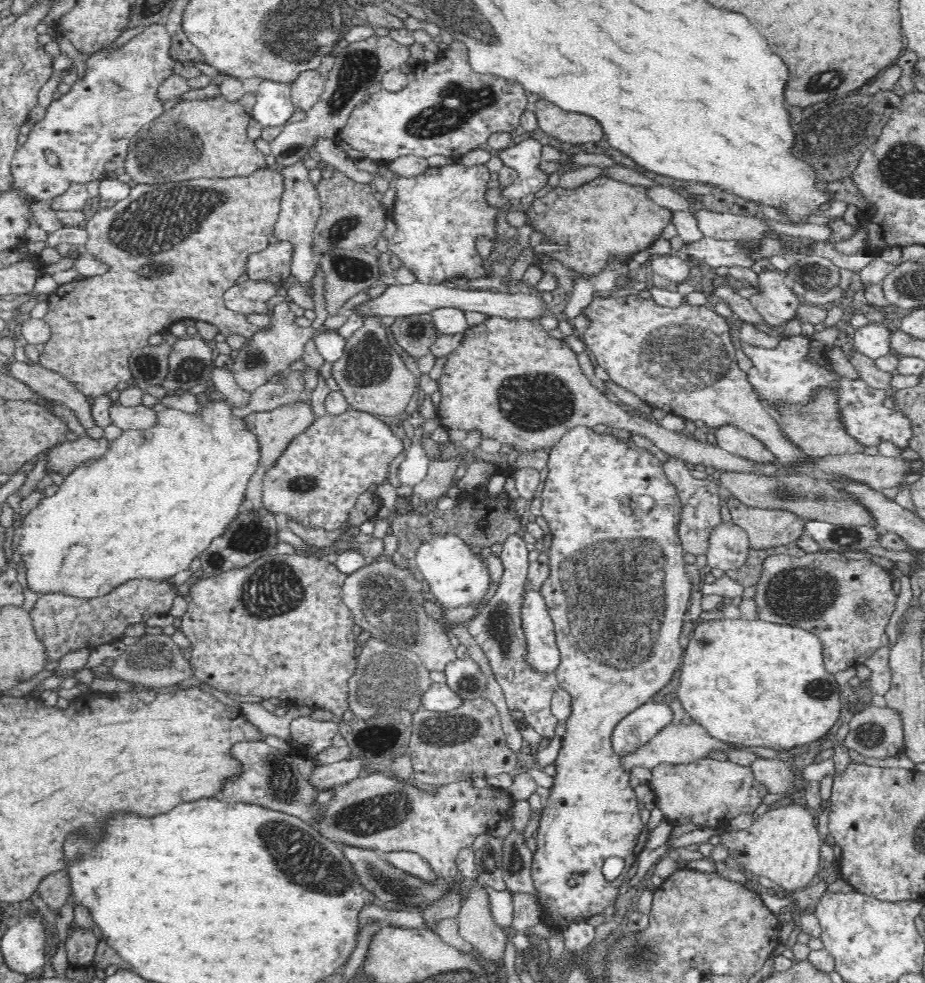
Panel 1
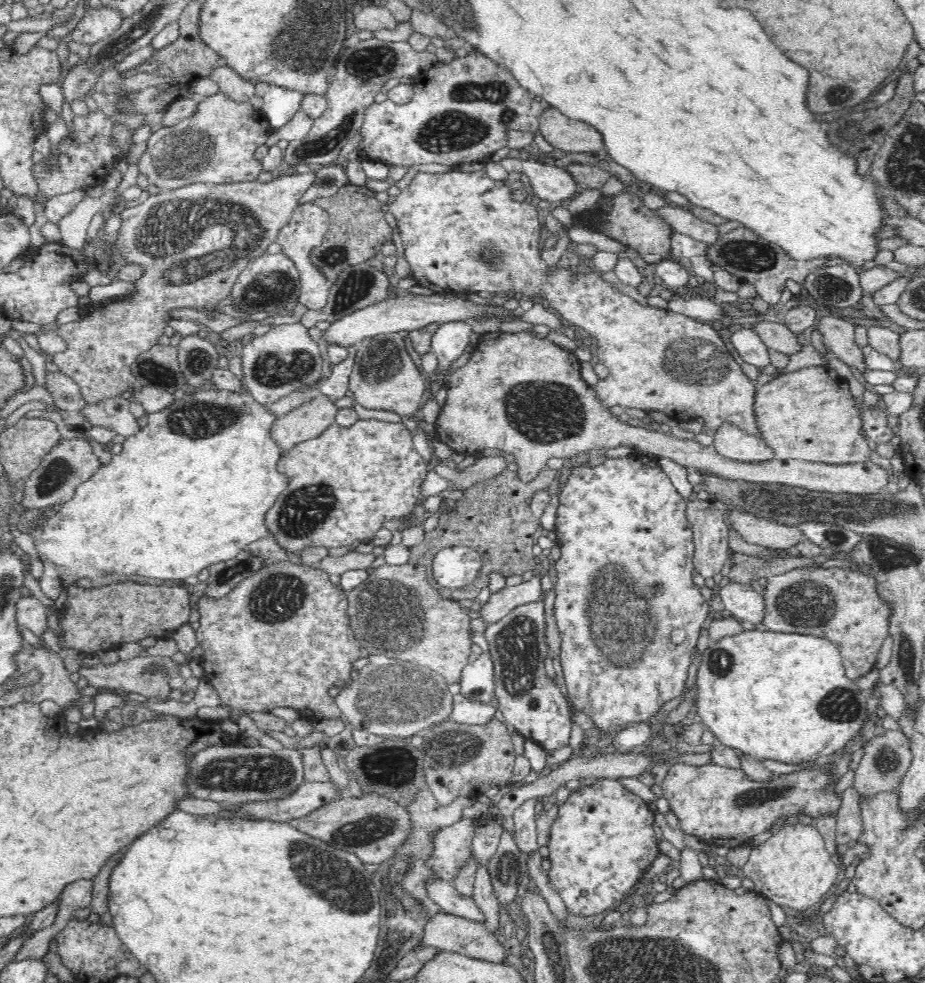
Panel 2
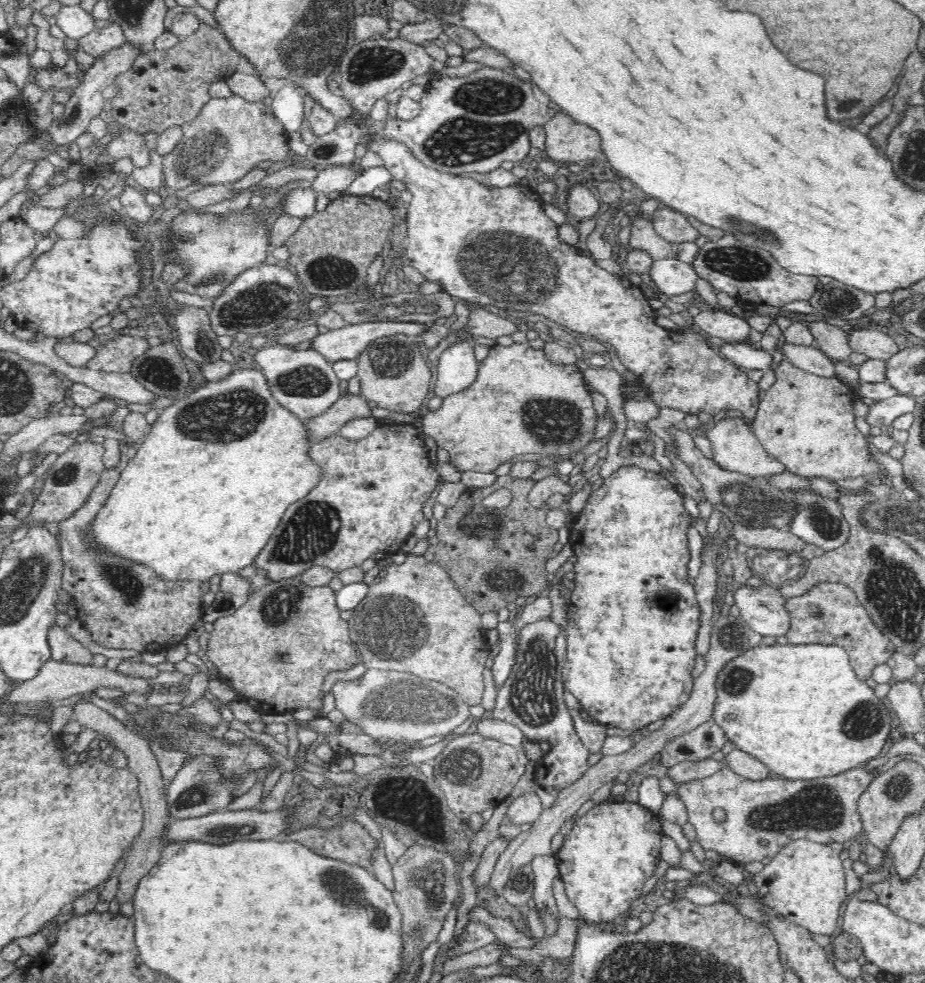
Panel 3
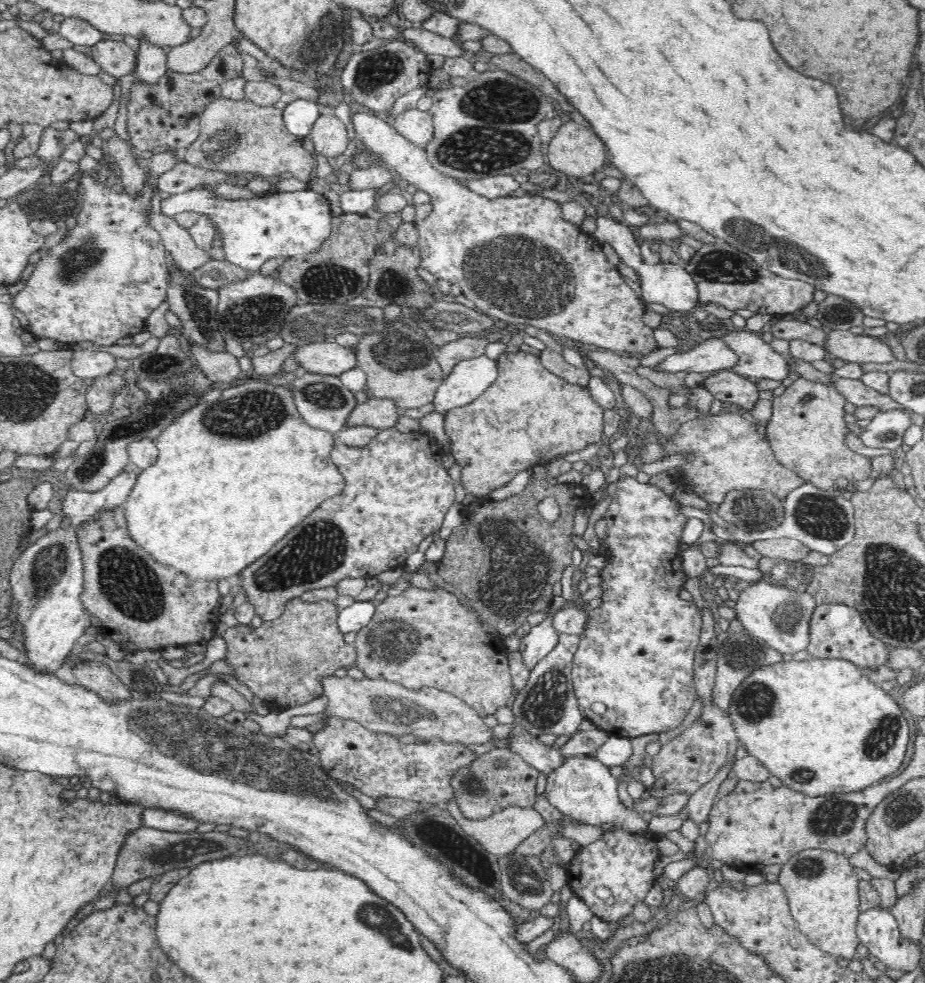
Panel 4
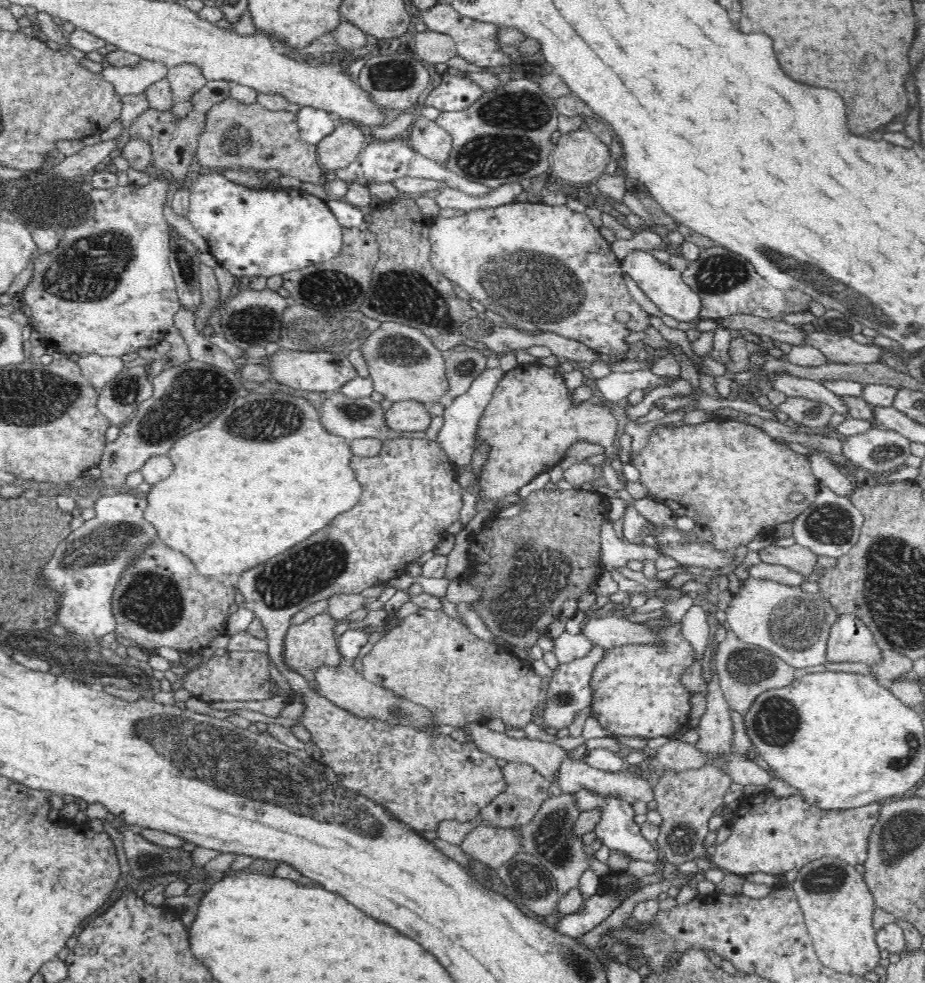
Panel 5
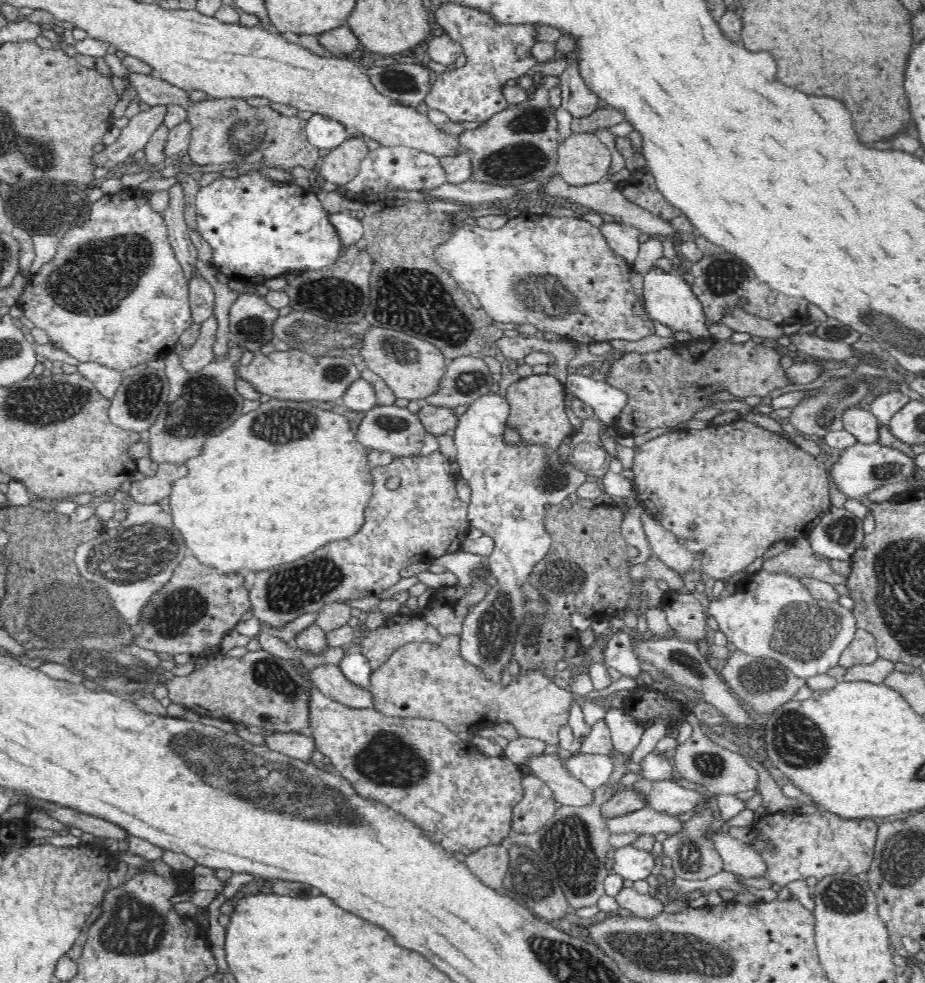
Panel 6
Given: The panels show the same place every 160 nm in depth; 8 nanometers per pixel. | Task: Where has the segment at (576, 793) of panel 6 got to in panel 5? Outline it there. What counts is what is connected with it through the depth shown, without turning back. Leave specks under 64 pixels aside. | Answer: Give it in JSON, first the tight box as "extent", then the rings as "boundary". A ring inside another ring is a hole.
{"extent":[457,720,568,783],"boundary":[[[469,720],[457,727],[466,734],[466,737],[463,739],[472,741],[478,750],[495,756],[496,759],[503,758],[504,760],[519,762],[520,764],[530,764],[538,773],[554,783],[553,774],[556,774],[556,770],[558,770],[560,759],[568,754],[567,750],[556,743],[551,743],[549,739],[516,739],[502,732],[494,732],[494,730],[488,728],[488,720]]]}

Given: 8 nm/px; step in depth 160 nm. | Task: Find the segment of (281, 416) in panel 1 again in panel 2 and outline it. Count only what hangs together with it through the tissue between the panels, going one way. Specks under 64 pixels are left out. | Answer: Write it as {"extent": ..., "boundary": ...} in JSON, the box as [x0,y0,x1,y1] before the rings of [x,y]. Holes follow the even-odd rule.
{"extent":[270,393,336,456],"boundary":[[[316,393],[308,402],[292,409],[271,422],[270,438],[284,456],[298,441],[317,437],[330,423],[336,412],[334,399]]]}

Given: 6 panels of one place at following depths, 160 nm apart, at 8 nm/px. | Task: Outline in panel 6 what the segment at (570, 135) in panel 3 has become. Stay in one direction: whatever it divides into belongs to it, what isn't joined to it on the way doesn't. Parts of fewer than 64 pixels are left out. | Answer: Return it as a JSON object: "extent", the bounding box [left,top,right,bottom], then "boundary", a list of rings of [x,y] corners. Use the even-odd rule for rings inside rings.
{"extent":[557,133,611,186],"boundary":[[[572,133],[557,149],[557,172],[569,185],[582,186],[604,180],[611,164],[608,146],[594,133]]]}

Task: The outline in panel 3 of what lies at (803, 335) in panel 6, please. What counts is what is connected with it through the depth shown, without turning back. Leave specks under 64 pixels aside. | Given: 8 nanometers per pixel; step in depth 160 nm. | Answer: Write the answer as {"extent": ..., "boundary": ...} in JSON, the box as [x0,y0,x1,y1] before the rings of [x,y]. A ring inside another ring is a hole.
{"extent":[850,326,898,361],"boundary":[[[863,326],[851,329],[850,345],[854,352],[878,360],[887,361],[895,352],[898,352],[898,345],[890,337],[890,334]]]}

